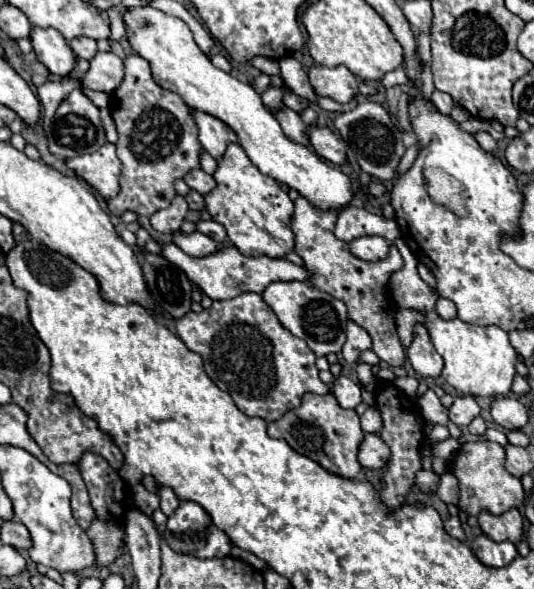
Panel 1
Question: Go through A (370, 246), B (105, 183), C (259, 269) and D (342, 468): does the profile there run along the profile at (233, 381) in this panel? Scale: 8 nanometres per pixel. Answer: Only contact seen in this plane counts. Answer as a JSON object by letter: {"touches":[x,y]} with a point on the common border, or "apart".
{"A":"apart","B":"apart","C":{"touches":[238,295]},"D":{"touches":[299,405]}}

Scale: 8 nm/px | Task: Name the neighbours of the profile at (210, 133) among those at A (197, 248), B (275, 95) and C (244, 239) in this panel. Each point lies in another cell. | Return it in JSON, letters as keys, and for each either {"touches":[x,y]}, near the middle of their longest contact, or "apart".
{"A":"apart","B":"apart","C":{"touches":[226,148]}}

